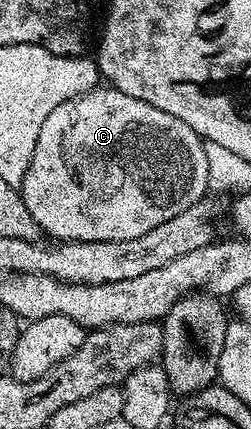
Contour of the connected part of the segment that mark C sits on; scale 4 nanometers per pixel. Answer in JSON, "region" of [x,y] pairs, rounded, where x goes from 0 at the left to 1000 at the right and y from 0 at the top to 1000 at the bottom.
{"region":[[[394,198],[343,221],[299,226],[283,235],[251,235],[171,282],[171,301],[155,301],[155,329],[139,329],[139,357],[124,357],[124,385],[108,385],[108,403],[92,413],[76,448],[108,487],[163,529],[167,541],[211,562],[247,566],[359,566],[363,562],[522,562],[522,552],[570,552],[570,543],[602,543],[618,524],[649,524],[649,515],[681,515],[681,506],[713,506],[729,487],[761,487],[761,478],[805,471],[817,445],[837,443],[825,413],[825,357],[817,333],[797,315],[761,301],[761,291],[729,291],[713,273],[681,273],[681,263],[649,263],[649,254],[618,254],[618,245],[586,245],[586,235],[554,235],[538,226],[506,226],[506,217],[466,210],[446,198]]]}

